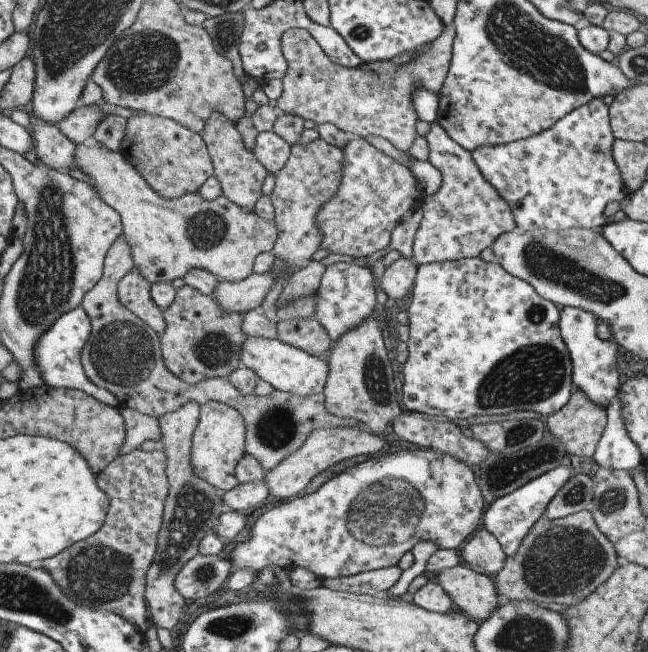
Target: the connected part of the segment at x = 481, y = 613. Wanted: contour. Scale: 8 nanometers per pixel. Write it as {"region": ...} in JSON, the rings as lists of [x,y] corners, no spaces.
{"region":[[[455,566],[438,570],[434,582],[445,591],[460,612],[476,622],[487,618],[497,606],[494,581],[469,566]]]}

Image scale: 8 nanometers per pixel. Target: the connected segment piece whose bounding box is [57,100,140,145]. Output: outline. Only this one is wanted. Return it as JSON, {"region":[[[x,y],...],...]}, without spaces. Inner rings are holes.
{"region":[[[102,100],[94,105],[75,107],[61,121],[57,122],[58,129],[74,145],[87,143],[91,140],[91,134],[93,134],[98,122],[108,113],[128,119],[134,113],[140,112],[121,108],[121,106],[115,106],[115,104],[109,104]]]}

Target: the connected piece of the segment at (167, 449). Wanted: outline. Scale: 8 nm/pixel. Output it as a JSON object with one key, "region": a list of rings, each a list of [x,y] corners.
{"region":[[[184,402],[177,410],[160,416],[159,446],[166,454],[165,474],[168,480],[168,495],[164,500],[162,525],[158,530],[158,540],[153,560],[146,572],[144,602],[148,610],[149,623],[155,628],[170,630],[177,624],[179,614],[185,611],[187,601],[175,590],[173,581],[176,572],[193,556],[197,555],[199,541],[204,534],[211,532],[216,518],[230,510],[220,499],[221,493],[209,486],[192,471],[189,455],[192,432],[198,423],[199,406],[196,402]]]}

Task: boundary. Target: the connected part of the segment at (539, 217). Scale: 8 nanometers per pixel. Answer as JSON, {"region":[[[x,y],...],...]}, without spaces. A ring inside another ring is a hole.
{"region":[[[601,97],[592,98],[587,104],[563,115],[555,124],[539,134],[522,141],[479,147],[469,152],[481,176],[496,190],[510,208],[514,226],[524,231],[531,228],[547,231],[563,229],[601,228],[607,219],[602,216],[607,202],[620,201],[627,195],[619,169],[612,159],[612,130],[610,129],[608,108]]]}

